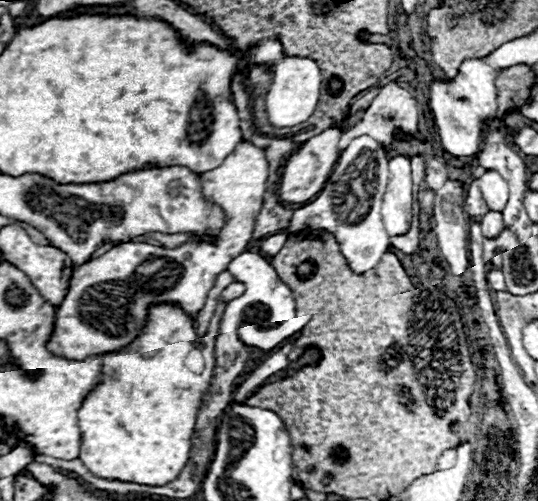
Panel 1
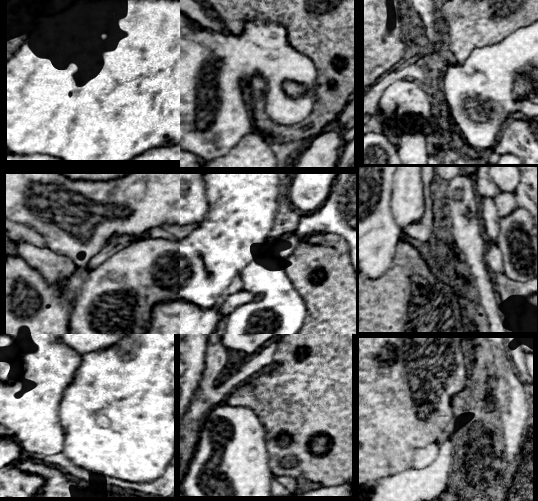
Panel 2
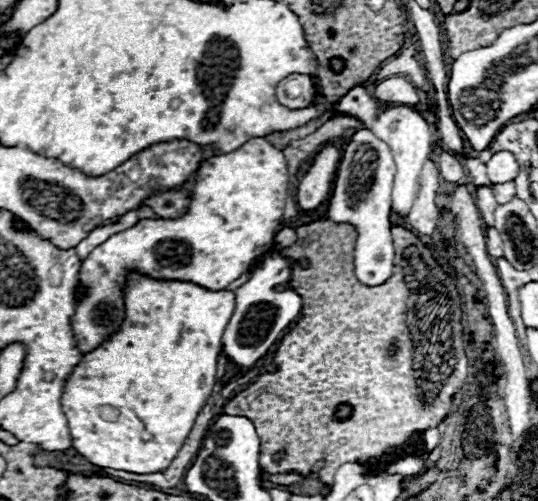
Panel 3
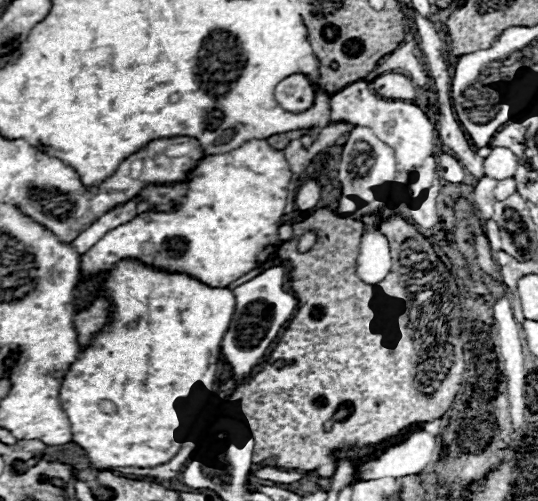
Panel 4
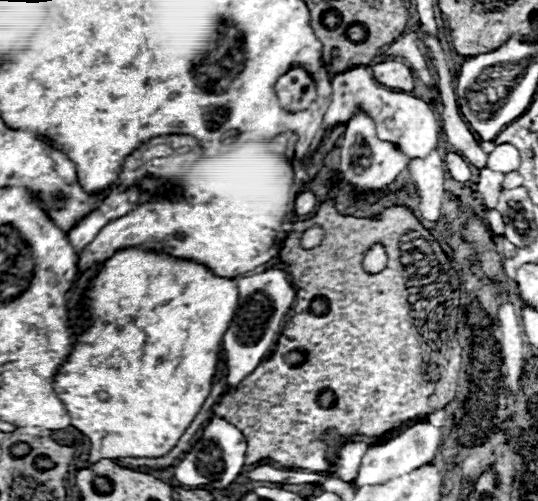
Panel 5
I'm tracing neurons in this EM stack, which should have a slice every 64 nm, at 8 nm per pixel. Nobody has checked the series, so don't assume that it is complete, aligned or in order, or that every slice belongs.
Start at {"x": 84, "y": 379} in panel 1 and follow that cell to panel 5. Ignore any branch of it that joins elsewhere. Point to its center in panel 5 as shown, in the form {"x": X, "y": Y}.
{"x": 6, "y": 334}

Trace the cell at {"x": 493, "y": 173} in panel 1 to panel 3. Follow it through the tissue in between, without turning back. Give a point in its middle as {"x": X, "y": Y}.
{"x": 503, "y": 167}

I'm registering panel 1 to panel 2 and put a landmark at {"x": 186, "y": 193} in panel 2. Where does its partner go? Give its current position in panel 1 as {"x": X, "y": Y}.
{"x": 177, "y": 196}

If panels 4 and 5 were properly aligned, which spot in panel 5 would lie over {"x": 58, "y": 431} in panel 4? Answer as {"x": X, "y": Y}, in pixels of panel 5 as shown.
{"x": 57, "y": 421}

